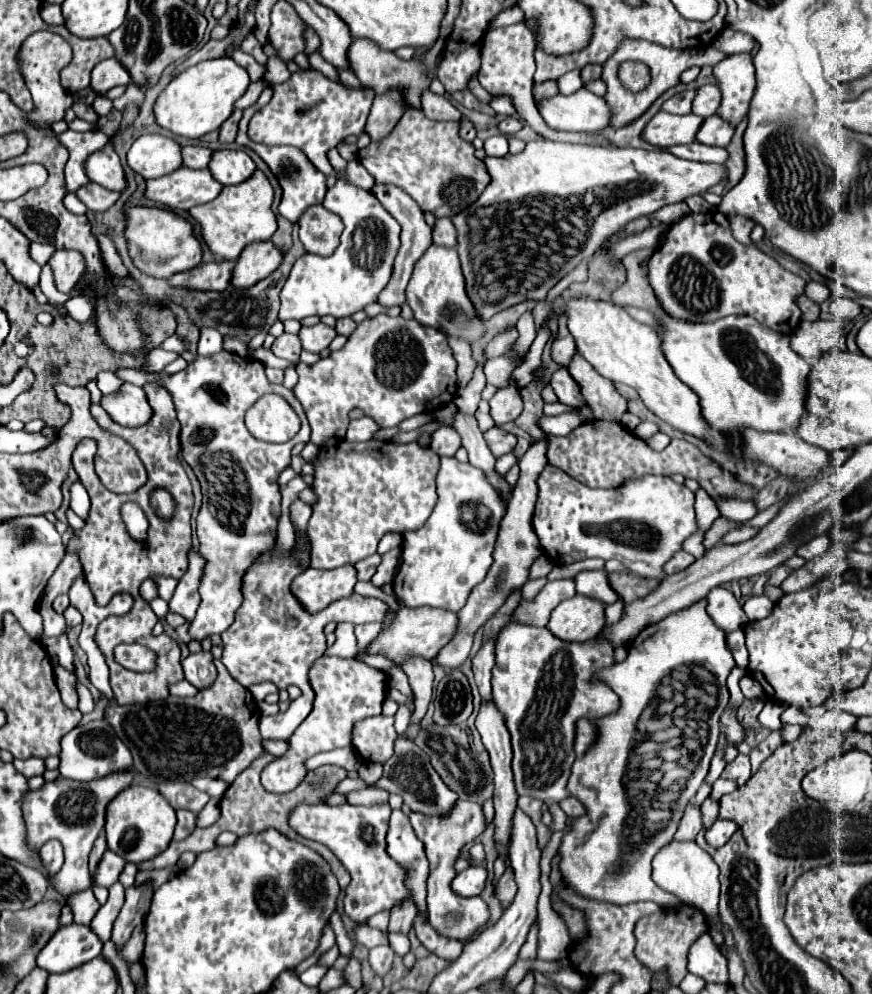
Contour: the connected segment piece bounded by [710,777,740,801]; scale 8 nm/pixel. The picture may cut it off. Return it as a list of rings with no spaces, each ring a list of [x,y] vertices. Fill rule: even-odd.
[[[718,777],[716,781],[714,781],[714,785],[712,785],[714,789],[712,789],[712,799],[720,799],[722,795],[726,795],[726,793],[732,793],[734,789],[738,789],[740,785],[738,785],[738,781],[736,779],[724,779],[724,777]]]

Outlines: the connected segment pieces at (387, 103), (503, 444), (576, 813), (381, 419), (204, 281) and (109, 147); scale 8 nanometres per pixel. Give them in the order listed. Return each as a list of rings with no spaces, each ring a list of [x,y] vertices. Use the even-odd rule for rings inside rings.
[[[388,93],[388,97],[374,97],[368,121],[366,121],[366,133],[372,141],[382,141],[392,133],[398,119],[402,117],[400,109],[400,97],[396,93]]]
[[[484,437],[484,439],[494,457],[502,457],[502,455],[514,451],[514,447],[516,447],[516,437]]]
[[[568,797],[568,801],[560,801],[560,807],[570,817],[582,817],[582,815],[586,815],[586,807],[576,797]]]
[[[386,313],[364,319],[342,349],[332,351],[314,365],[298,363],[296,371],[300,379],[292,391],[310,421],[310,441],[318,447],[344,441],[350,411],[356,407],[386,429],[396,427],[408,417],[446,405],[456,393],[456,359],[444,333],[424,327],[414,319],[406,321],[402,317],[388,317]]]
[[[200,263],[198,267],[176,273],[168,279],[170,287],[194,289],[194,291],[224,291],[230,285],[232,263]]]
[[[110,137],[110,141],[104,145],[104,149],[100,151],[94,151],[86,163],[84,163],[84,169],[86,169],[86,175],[90,181],[106,187],[106,189],[112,189],[112,191],[122,191],[126,187],[126,179],[124,179],[124,171],[122,171],[122,165],[120,165],[120,159],[114,151],[114,137]]]

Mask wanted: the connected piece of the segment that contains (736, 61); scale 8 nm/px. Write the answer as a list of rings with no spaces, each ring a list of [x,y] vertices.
[[[746,53],[726,57],[714,67],[714,77],[722,93],[722,105],[716,115],[736,127],[744,117],[748,117],[750,101],[756,91],[752,57]]]

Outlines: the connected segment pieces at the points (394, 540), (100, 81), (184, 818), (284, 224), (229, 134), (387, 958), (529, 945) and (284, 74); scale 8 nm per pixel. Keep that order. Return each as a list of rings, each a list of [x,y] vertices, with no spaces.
[[[386,533],[386,537],[378,545],[378,555],[384,555],[384,553],[388,553],[388,551],[400,547],[400,545],[402,545],[402,535],[398,535],[398,533]]]
[[[106,59],[100,61],[100,65],[96,65],[96,69],[92,71],[92,89],[106,93],[108,89],[116,87],[116,85],[128,85],[132,81],[128,69],[118,61],[118,59]]]
[[[178,809],[176,815],[178,815],[178,823],[176,823],[176,831],[174,831],[174,841],[182,841],[196,829],[196,825],[194,825],[196,813],[186,811],[186,809]]]
[[[276,215],[276,221],[278,221],[278,229],[272,235],[272,243],[286,255],[290,251],[290,247],[292,247],[292,227],[294,225],[282,215]]]
[[[234,109],[232,117],[228,117],[228,121],[224,121],[224,125],[220,127],[220,141],[222,143],[234,143],[236,133],[238,133],[238,123],[242,119],[242,111]]]
[[[374,947],[370,949],[370,965],[378,975],[386,975],[392,967],[394,951],[390,947]]]
[[[538,919],[533,923],[527,935],[524,945],[521,947],[518,958],[524,960],[535,960],[538,947]]]
[[[269,57],[266,68],[264,79],[269,84],[283,83],[291,76],[286,64],[277,57]]]

